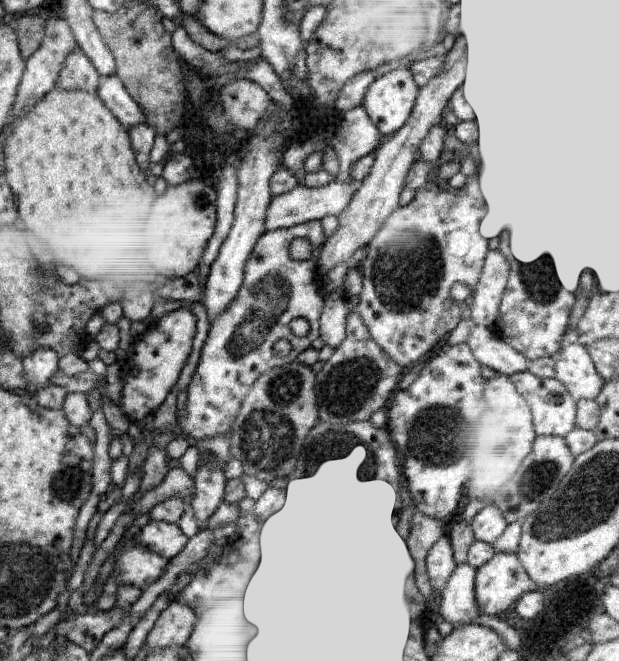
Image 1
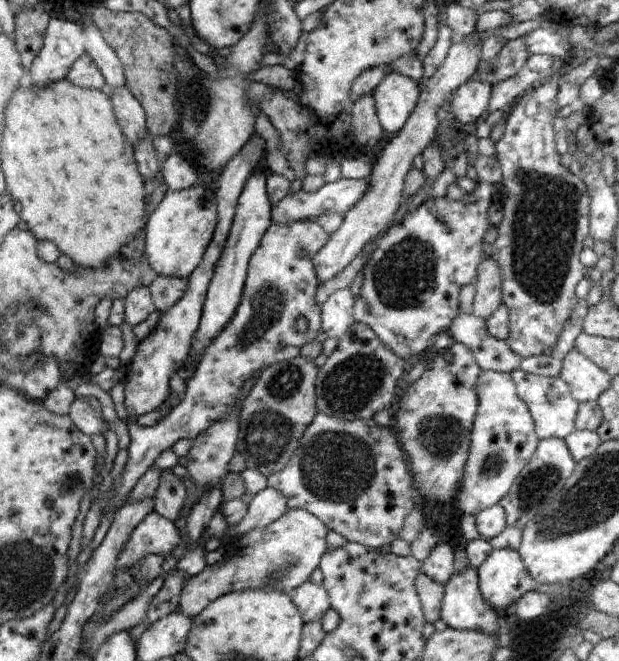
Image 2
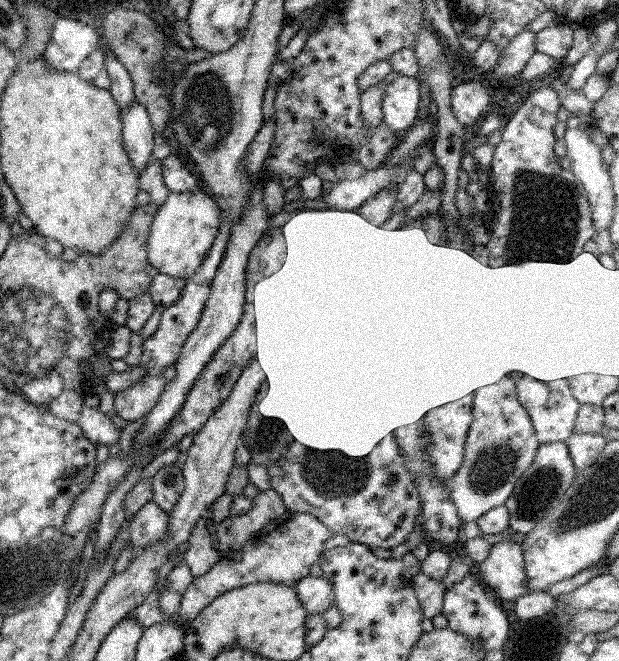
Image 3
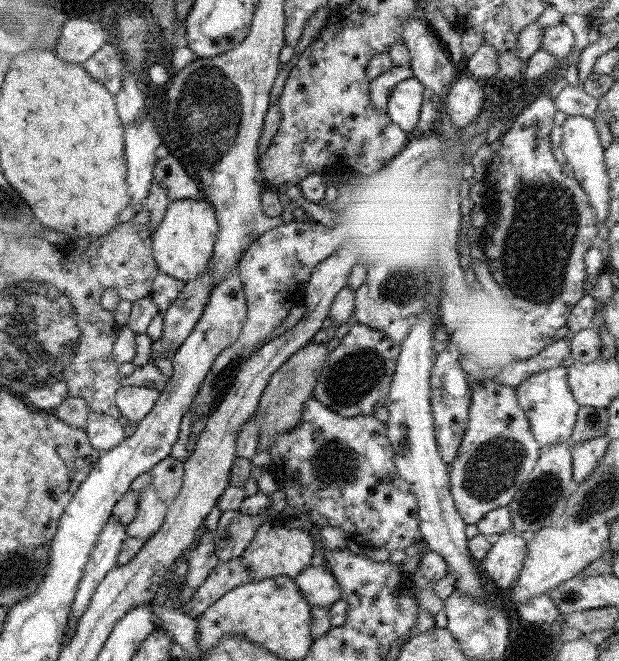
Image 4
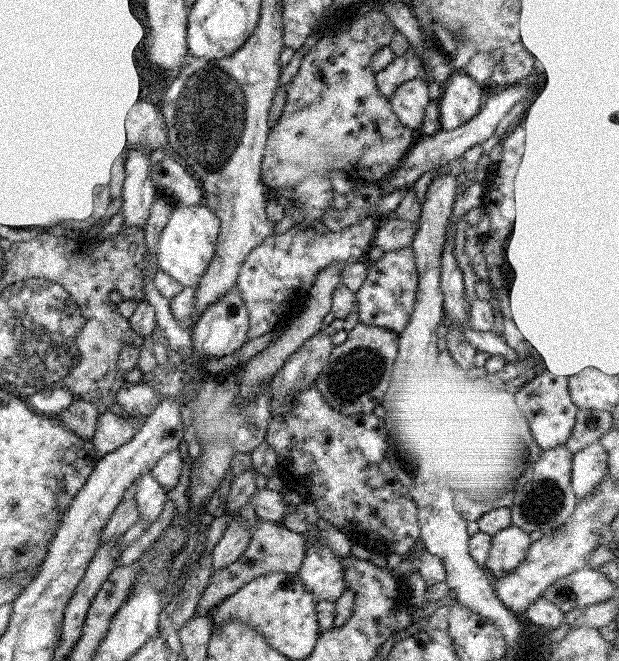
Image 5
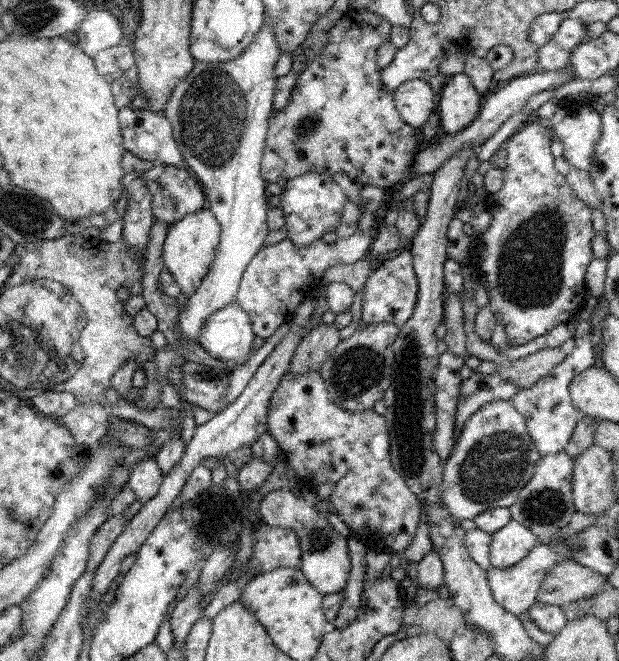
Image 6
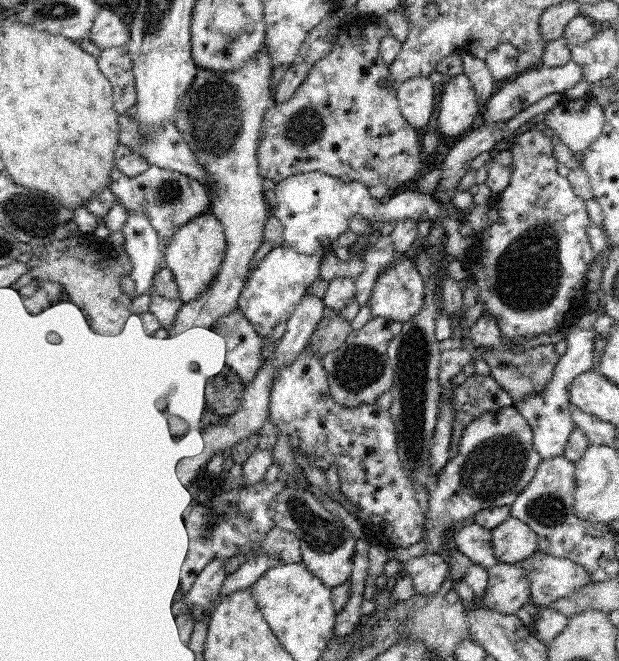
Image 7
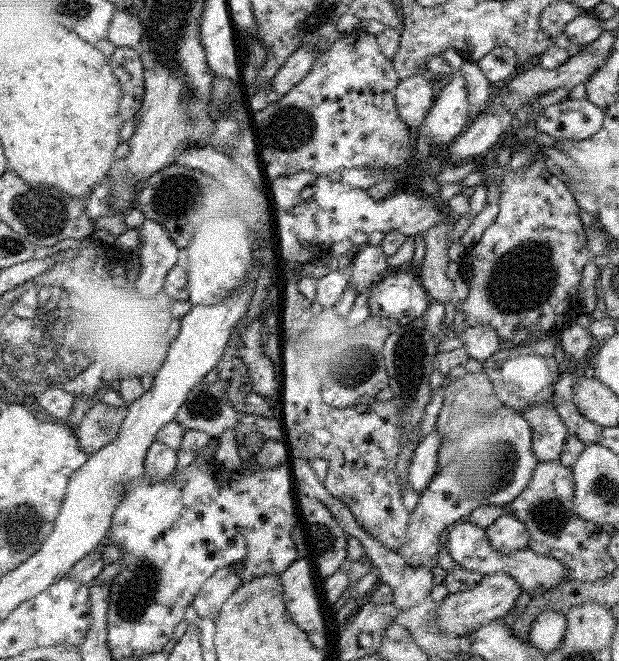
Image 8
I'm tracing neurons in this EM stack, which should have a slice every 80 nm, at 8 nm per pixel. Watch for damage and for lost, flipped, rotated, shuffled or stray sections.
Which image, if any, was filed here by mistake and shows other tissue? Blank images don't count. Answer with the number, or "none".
none

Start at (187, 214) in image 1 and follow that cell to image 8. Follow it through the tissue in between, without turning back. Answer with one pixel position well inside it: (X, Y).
(219, 258)

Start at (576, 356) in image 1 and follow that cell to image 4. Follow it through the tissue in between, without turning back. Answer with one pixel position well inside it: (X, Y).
(595, 385)

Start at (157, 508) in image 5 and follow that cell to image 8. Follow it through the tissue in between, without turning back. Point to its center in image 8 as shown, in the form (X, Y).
(161, 461)

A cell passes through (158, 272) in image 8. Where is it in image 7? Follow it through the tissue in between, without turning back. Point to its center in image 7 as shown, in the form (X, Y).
(142, 244)

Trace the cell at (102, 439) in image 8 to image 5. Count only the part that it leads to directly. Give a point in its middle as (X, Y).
(81, 418)

